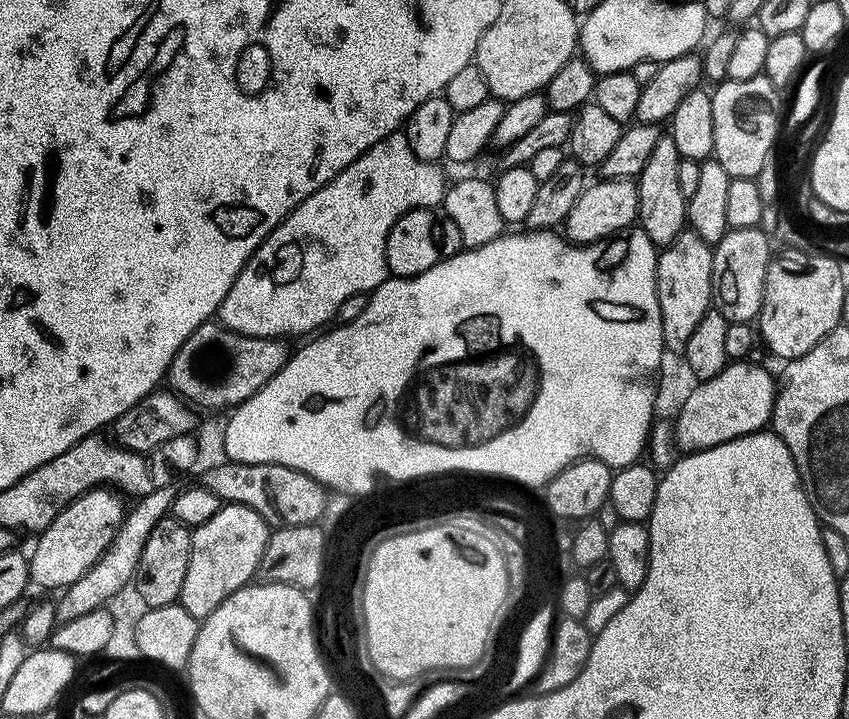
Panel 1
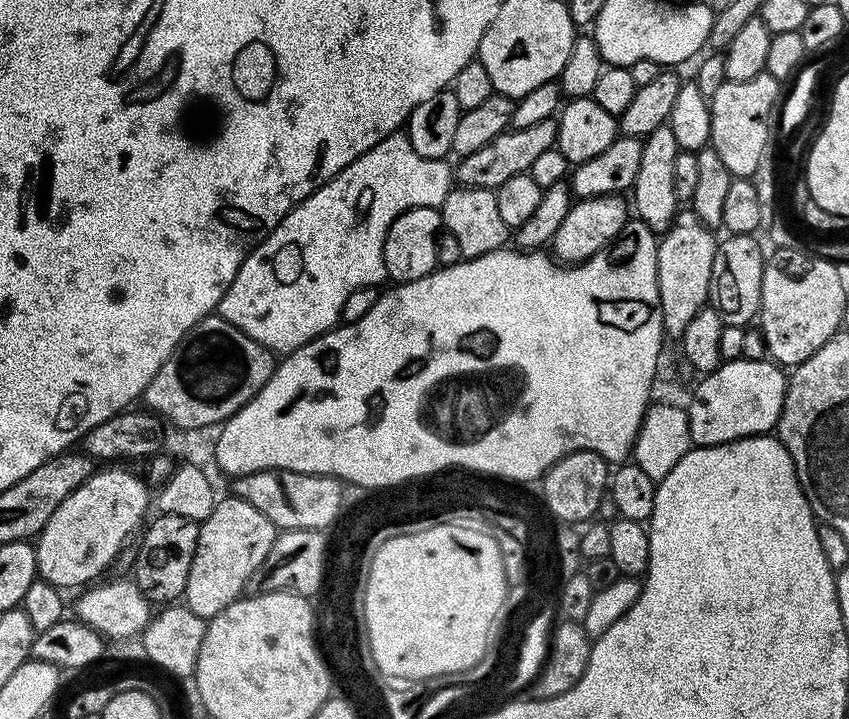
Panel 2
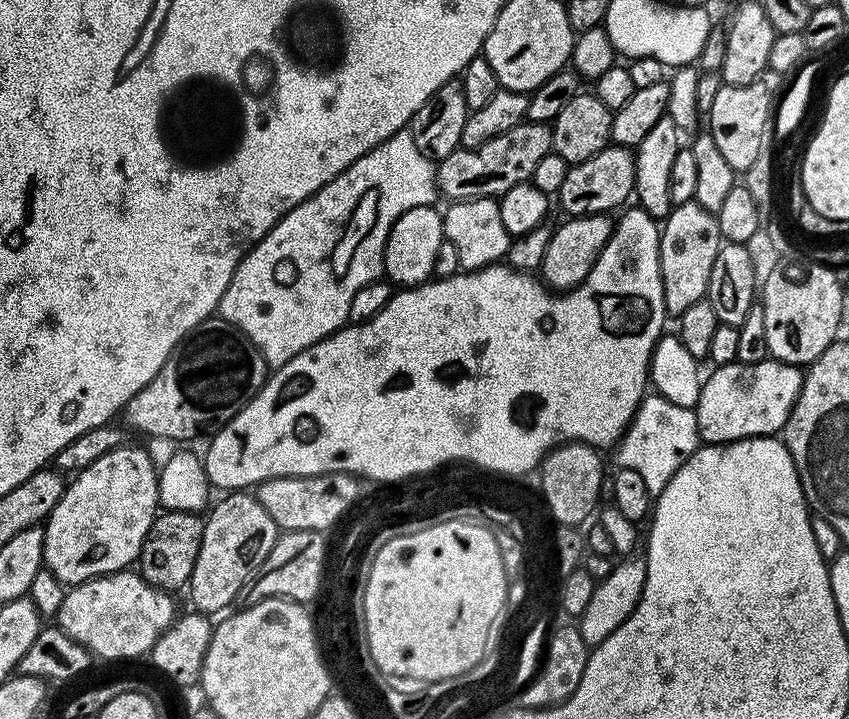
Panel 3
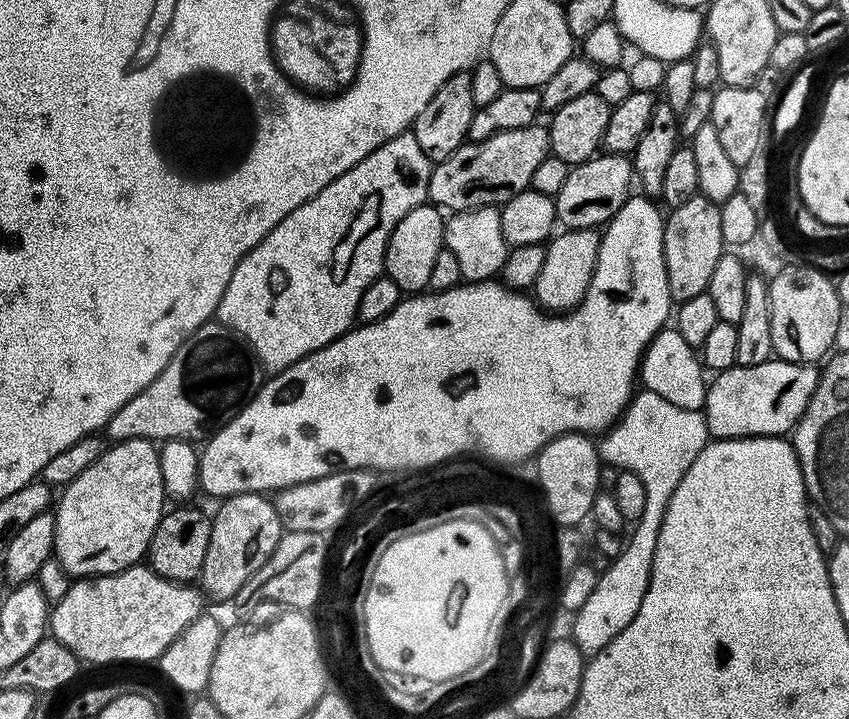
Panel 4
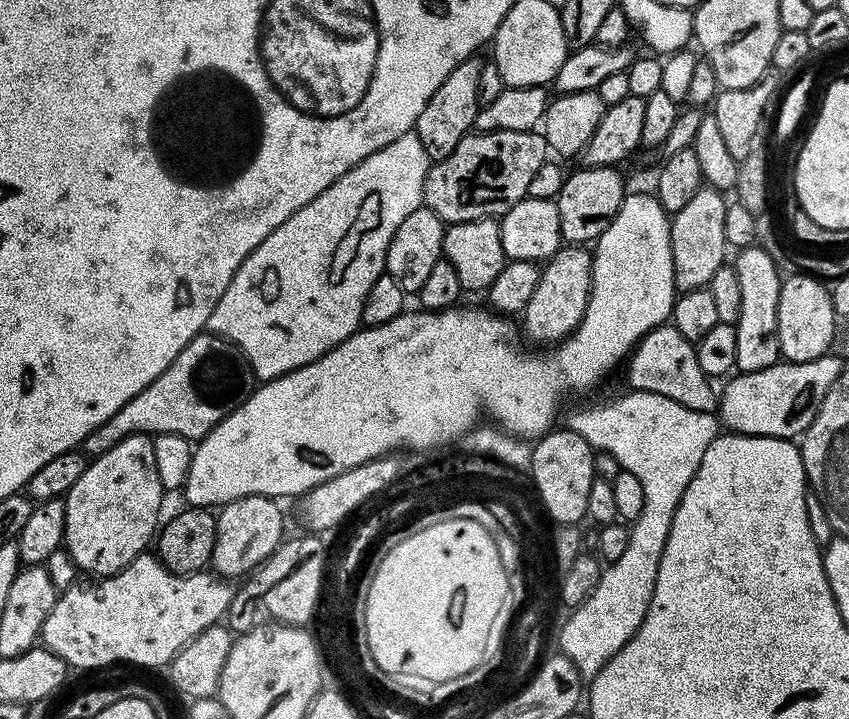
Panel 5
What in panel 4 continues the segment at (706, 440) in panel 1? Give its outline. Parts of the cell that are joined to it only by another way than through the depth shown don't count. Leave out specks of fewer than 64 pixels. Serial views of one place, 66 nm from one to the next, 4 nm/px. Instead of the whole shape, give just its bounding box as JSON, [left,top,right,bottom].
[702,358,819,441]

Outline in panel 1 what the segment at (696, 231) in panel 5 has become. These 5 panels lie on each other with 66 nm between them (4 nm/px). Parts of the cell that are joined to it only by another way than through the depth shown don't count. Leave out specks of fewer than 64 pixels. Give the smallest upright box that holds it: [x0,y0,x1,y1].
[656,230,713,353]

